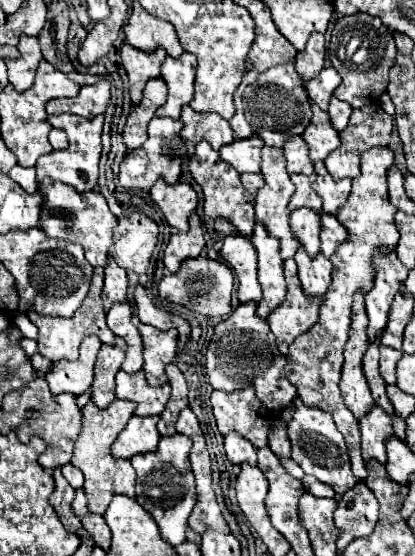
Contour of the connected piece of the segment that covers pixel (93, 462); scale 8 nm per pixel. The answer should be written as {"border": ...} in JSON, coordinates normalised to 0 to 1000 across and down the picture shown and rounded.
{"border":[[[275,721],[255,736],[227,732],[227,725],[207,725],[198,736],[198,754],[202,754],[202,772],[193,775],[173,818],[173,836],[183,836],[207,865],[202,865],[202,883],[212,894],[212,915],[222,923],[251,923],[260,915],[260,905],[270,901],[275,890],[308,890],[325,894],[328,849],[313,827],[275,826],[265,815],[270,797],[280,793],[280,782],[299,772],[308,754],[323,746],[323,725],[304,721]]]}

